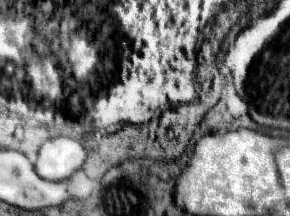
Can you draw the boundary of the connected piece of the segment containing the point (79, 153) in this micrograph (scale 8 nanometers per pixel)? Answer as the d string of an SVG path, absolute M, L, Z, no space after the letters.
M57 137L43 143L35 169L43 179L61 181L79 171L87 161L87 149L71 137Z

